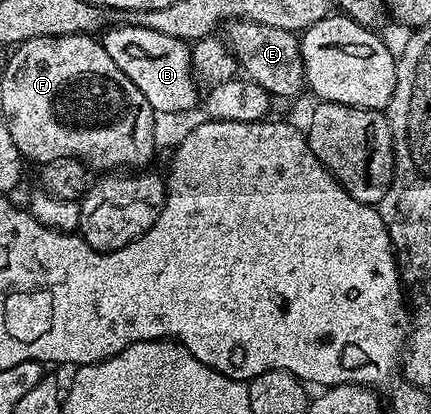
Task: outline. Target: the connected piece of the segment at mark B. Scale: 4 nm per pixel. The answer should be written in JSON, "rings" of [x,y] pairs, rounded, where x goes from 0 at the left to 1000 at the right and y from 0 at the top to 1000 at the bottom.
{"rings":[[[253,65],[239,77],[237,101],[246,128],[255,128],[265,157],[329,215],[329,234],[348,244],[355,268],[381,278],[418,278],[425,268],[457,266],[459,229],[455,239],[457,184],[445,169],[445,118],[429,97],[385,89],[385,80],[357,80],[357,70],[336,65]]]}

